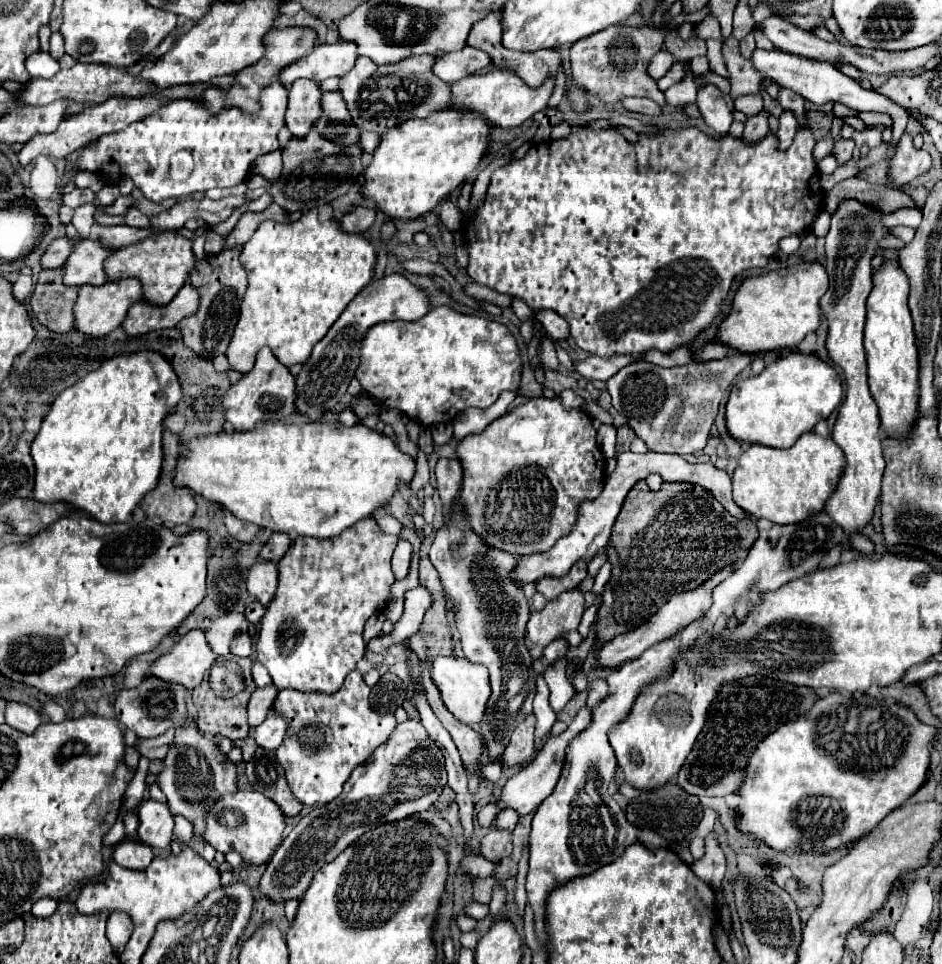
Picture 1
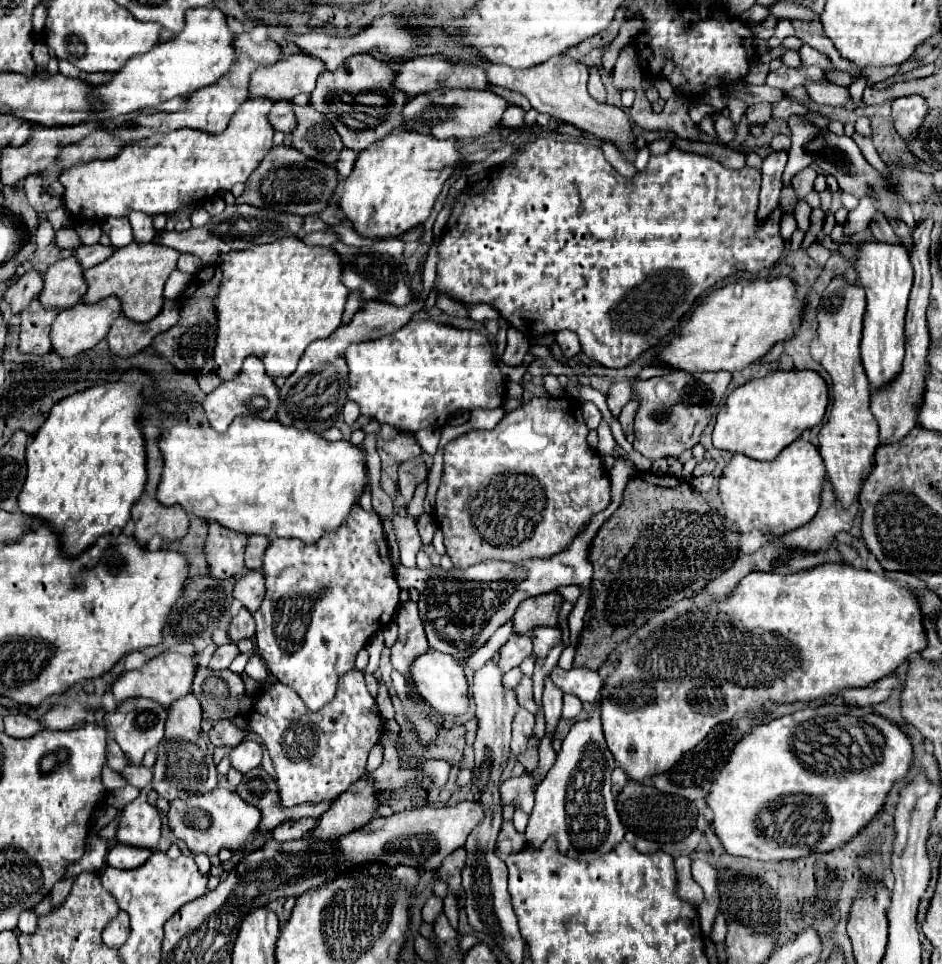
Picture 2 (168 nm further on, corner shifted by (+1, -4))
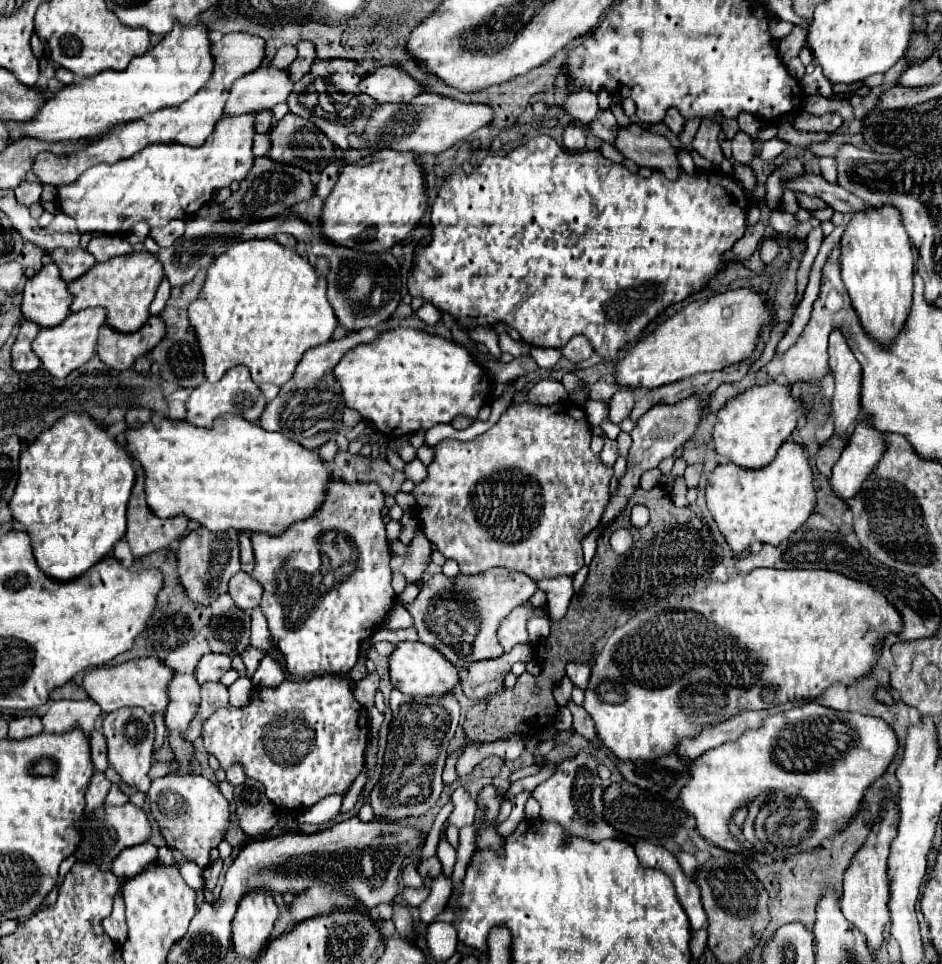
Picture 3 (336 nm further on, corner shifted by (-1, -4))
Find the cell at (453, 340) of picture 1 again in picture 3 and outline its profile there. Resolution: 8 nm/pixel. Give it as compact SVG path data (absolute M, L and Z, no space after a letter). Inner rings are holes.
M397 327L383 331L375 341L353 347L333 369L335 379L343 389L345 405L359 411L385 437L401 437L419 429L431 429L439 423L451 423L457 415L477 419L479 409L491 399L493 379L471 359L469 351L443 337L425 331Z

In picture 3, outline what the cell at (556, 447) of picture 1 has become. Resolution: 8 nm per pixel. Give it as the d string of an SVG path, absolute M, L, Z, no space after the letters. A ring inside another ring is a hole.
M529 401L523 403L511 403L507 411L499 417L499 421L485 431L483 435L475 437L473 441L455 441L455 439L445 439L435 445L435 457L431 465L427 467L427 477L415 485L411 495L415 497L417 505L417 519L423 535L429 539L429 543L443 553L445 559L453 559L459 563L459 571L463 575L477 575L493 567L505 567L509 571L519 571L531 577L533 581L545 579L545 577L559 577L559 575L575 575L583 567L583 551L581 551L581 541L599 525L599 515L603 515L603 507L607 505L607 499L611 495L609 491L609 479L613 475L613 467L607 467L599 455L595 455L589 449L591 443L591 429L587 423L587 417L583 409L575 407L573 403L555 403L551 407L543 405L533 405Z

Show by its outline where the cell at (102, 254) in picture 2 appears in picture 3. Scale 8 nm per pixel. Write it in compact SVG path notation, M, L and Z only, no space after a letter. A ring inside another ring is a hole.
M65 247L45 249L45 253L59 267L59 275L63 275L63 281L67 279L67 283L75 281L77 277L87 273L97 263L95 257L81 247L75 247L75 249L65 249Z

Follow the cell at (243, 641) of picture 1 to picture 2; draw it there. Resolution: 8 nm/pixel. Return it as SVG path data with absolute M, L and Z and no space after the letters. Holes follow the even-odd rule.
M221 645L221 647L217 647L215 657L213 657L211 663L209 663L209 669L213 669L213 671L227 669L227 667L231 665L231 661L233 661L237 655L239 655L237 645Z

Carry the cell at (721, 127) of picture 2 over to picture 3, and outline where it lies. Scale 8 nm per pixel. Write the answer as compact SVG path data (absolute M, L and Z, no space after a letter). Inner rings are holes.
M739 131L739 133L735 135L735 139L731 141L731 145L733 145L733 159L735 159L737 163L745 165L745 167L749 167L751 161L757 157L757 149L753 147L749 135L743 133L743 131Z

